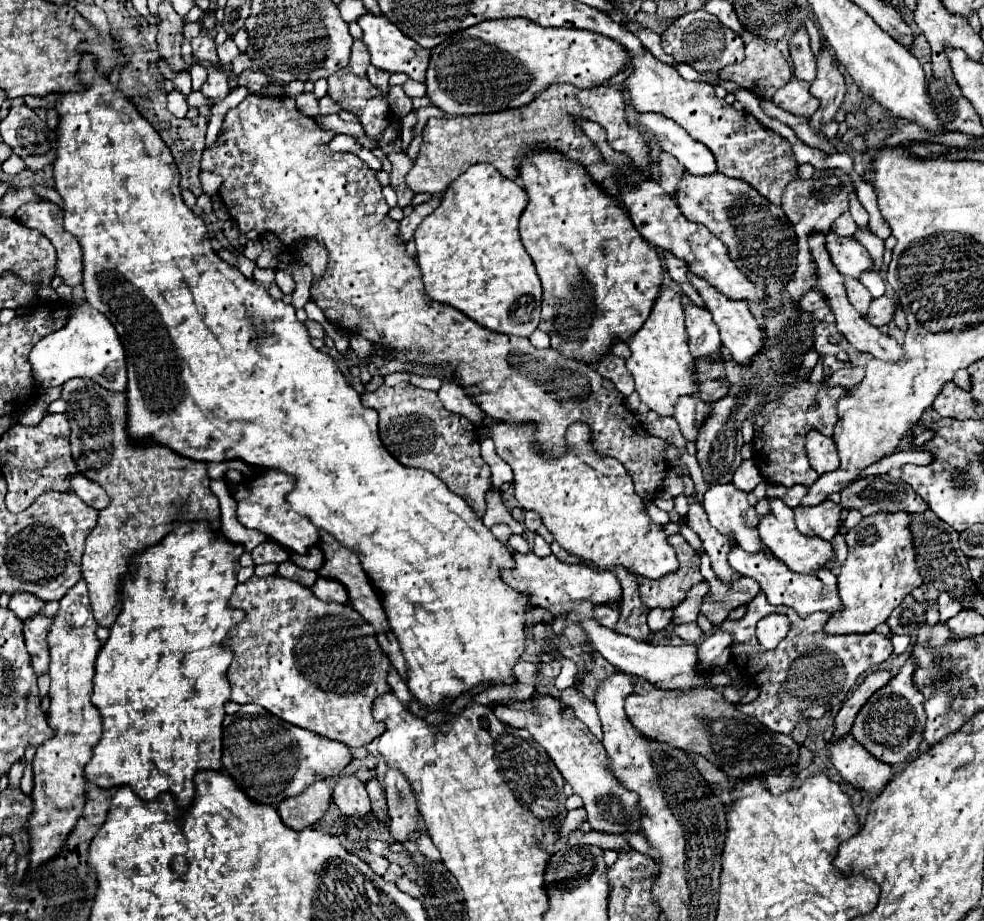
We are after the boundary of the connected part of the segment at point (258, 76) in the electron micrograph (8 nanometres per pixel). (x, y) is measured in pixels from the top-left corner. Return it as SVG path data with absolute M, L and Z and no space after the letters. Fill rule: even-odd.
M245 69L243 73L239 73L239 75L235 77L235 81L237 81L237 85L245 85L245 87L249 87L249 89L255 91L255 93L257 93L265 83L269 83L267 75L259 73L259 71L253 71L253 69Z

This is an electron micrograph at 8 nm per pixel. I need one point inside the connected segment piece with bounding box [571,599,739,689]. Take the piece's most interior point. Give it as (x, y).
(670, 667)

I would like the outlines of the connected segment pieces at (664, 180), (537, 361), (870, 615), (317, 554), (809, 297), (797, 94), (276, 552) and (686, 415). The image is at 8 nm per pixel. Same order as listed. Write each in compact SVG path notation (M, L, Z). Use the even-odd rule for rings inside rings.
M659 153L659 161L657 161L657 169L661 173L661 187L667 195L675 197L675 187L677 187L677 181L679 181L679 175L685 173L685 167L679 165L679 161L669 155L669 153Z
M249 95L245 97L235 109L229 109L229 113L225 115L223 119L223 127L221 127L221 133L219 133L219 139L215 141L213 147L205 149L203 151L203 159L201 159L201 171L211 171L215 175L221 175L223 177L223 183L219 187L219 197L223 201L223 205L227 207L229 215L237 221L237 227L239 231L245 235L247 231L257 231L257 233L265 233L265 231L271 231L275 233L285 247L291 247L295 245L297 241L301 241L303 237L315 237L317 241L321 241L327 251L329 251L329 263L327 263L327 269L325 269L325 275L321 277L319 283L315 283L311 287L311 299L323 309L327 321L335 327L343 327L343 329L353 329L353 327L359 327L359 335L363 335L365 339L369 341L377 341L377 343L385 343L389 345L391 349L397 351L397 359L403 359L403 361L419 361L419 363L451 363L457 373L455 373L455 379L459 381L461 387L465 387L465 393L473 399L473 403L477 403L481 407L481 411L489 417L489 419L497 419L497 421L511 421L511 423L527 423L527 421L535 421L539 425L539 431L537 431L537 443L541 445L541 451L545 453L553 453L553 455L561 455L565 451L565 429L575 423L575 421L585 421L591 425L593 429L593 445L599 453L603 455L611 455L615 459L619 459L623 463L625 469L629 469L633 475L637 475L637 495L647 499L647 497L653 497L657 491L661 491L661 485L663 485L663 477L665 477L665 457L663 457L663 451L665 451L665 441L663 439L657 439L653 435L647 435L647 431L643 431L641 423L635 419L635 415L625 407L623 403L623 393L619 393L615 389L615 385L609 381L609 379L603 379L595 369L591 369L587 363L581 363L581 361L575 361L575 359L567 359L563 357L559 351L555 351L553 347L547 347L547 349L537 349L529 343L527 337L513 337L513 335L503 335L503 333L495 333L495 331L489 331L485 327L481 327L479 323L471 321L469 317L465 317L461 311L449 307L449 305L441 305L437 301L433 301L425 289L423 289L423 281L421 281L421 273L419 273L419 267L417 267L417 261L413 257L409 257L405 253L405 245L397 239L397 227L399 223L393 221L387 211L389 211L389 205L385 203L383 199L383 193L381 193L381 183L375 179L375 173L371 173L369 165L363 163L357 155L353 153L335 153L327 147L327 143L333 139L333 131L325 131L321 129L315 119L307 117L307 115L301 115L295 107L295 101L291 97L263 97L263 95Z
M873 513L863 517L853 529L845 529L843 537L849 547L847 561L839 573L839 597L843 607L829 617L823 631L827 635L847 633L871 633L879 623L885 623L891 611L923 583L915 565L915 551L909 533L909 515L897 513Z
M311 547L307 555L293 555L293 559L299 567L307 567L311 571L319 571L323 567L323 551L319 547Z
M811 289L807 295L803 295L803 299L799 301L799 307L805 309L805 311L811 311L813 317L819 319L819 321L829 321L831 323L835 319L825 295L817 289Z
M791 79L787 87L775 91L773 103L799 117L811 117L819 107L819 101L809 93L809 83L799 79Z
M267 539L251 551L251 557L257 565L259 563L283 563L289 559L289 551L281 547L279 543L275 543L273 539Z
M685 395L681 399L677 399L675 403L675 419L681 425L681 433L687 441L695 441L697 433L699 433L699 423L703 423L703 419L707 417L707 411L711 409L709 403L701 401L699 397L693 395Z

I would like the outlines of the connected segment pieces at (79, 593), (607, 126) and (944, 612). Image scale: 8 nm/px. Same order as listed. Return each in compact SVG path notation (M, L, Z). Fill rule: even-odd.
M79 579L59 601L59 613L53 617L53 623L49 627L47 643L51 651L51 665L49 665L49 677L51 677L51 687L49 687L49 699L51 707L47 713L47 721L55 735L41 743L37 747L35 759L33 759L33 813L29 815L29 871L39 869L47 861L55 859L65 841L69 839L73 827L77 825L83 805L85 805L85 785L87 779L83 775L85 765L93 757L93 747L101 739L101 727L103 719L97 711L97 707L91 703L93 695L93 673L95 673L95 655L101 647L101 641L95 635L97 623L93 615L87 619L83 627L71 627L65 621L65 609L71 603L83 603L89 607L89 597L87 597L87 585L83 579Z
M549 85L545 91L541 91L531 103L519 109L511 109L511 117L501 115L457 115L457 117L441 117L441 119L429 119L423 129L423 143L419 149L419 157L415 159L411 171L407 173L407 187L411 187L413 193L431 193L441 195L447 189L447 183L451 179L457 179L467 167L475 163L491 163L497 167L497 171L509 179L517 177L517 163L515 157L531 147L543 149L559 149L569 159L579 161L585 165L585 169L591 173L595 183L601 183L601 187L607 193L619 195L617 179L621 177L621 171L617 167L611 167L603 163L603 157L599 149L589 141L589 137L575 125L571 115L579 115L583 119L599 123L607 131L607 141L615 151L627 153L631 161L633 171L645 171L649 163L649 147L643 143L643 137L639 131L631 129L627 121L623 119L625 101L621 95L621 89L599 85L593 89L577 89L573 85Z
M941 593L939 599L937 599L937 603L939 603L939 613L941 613L941 617L939 617L941 623L947 621L947 619L951 619L951 617L955 617L955 613L961 611L961 605L955 599L951 599L947 593Z

